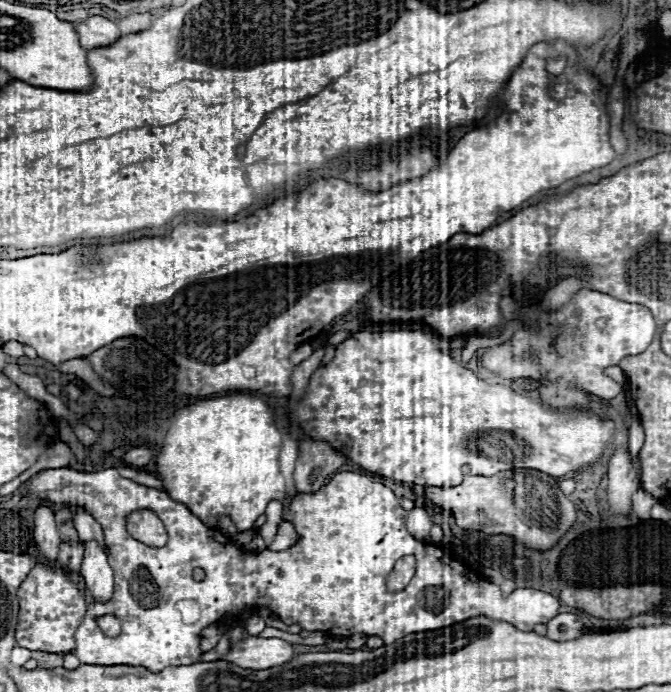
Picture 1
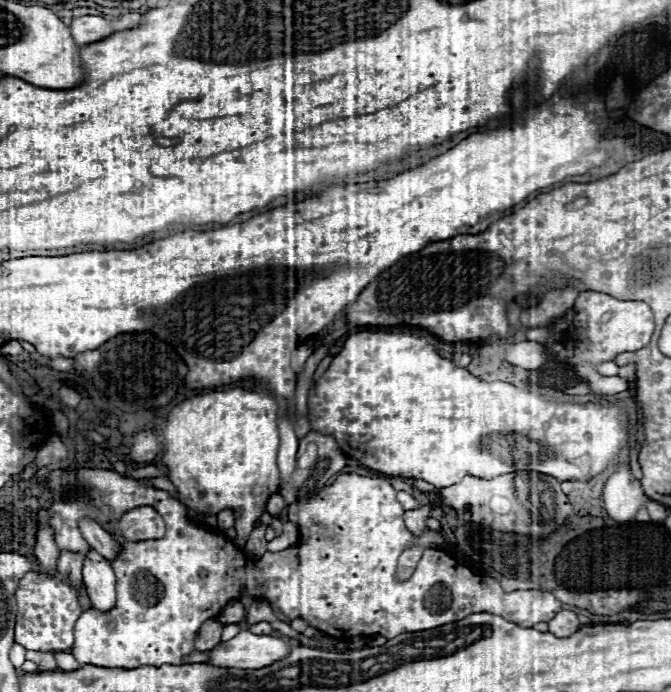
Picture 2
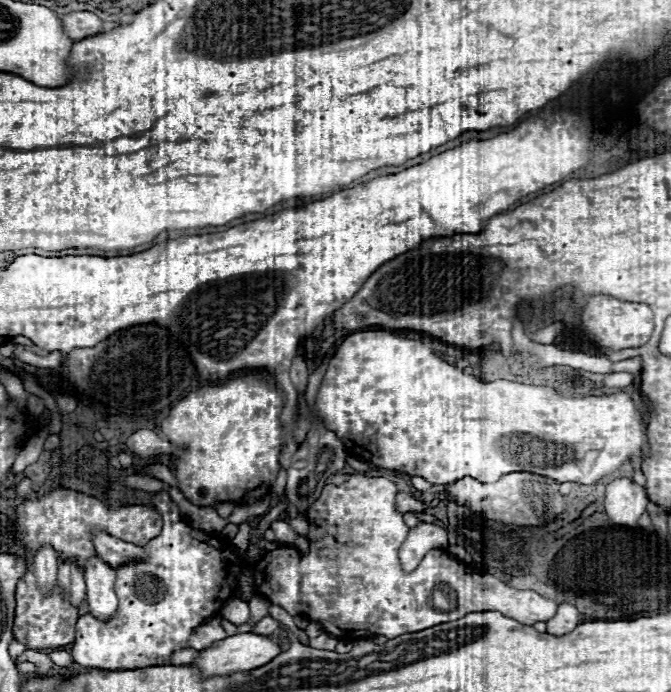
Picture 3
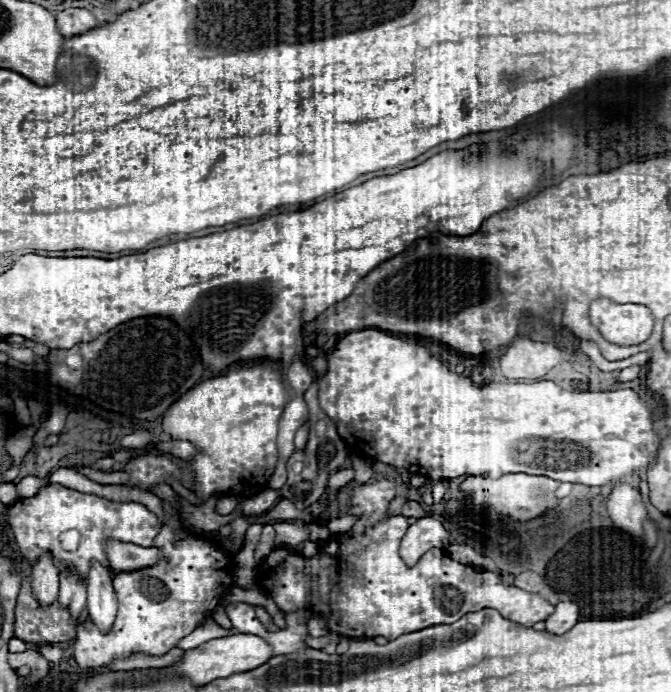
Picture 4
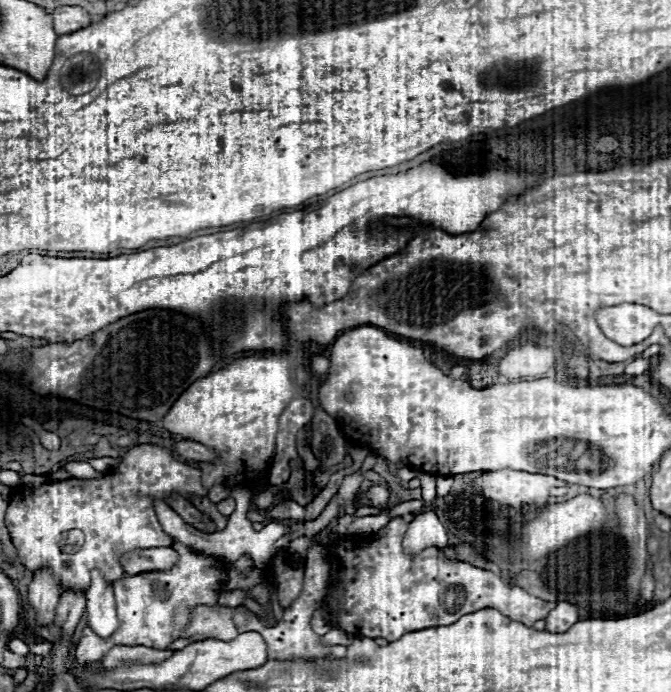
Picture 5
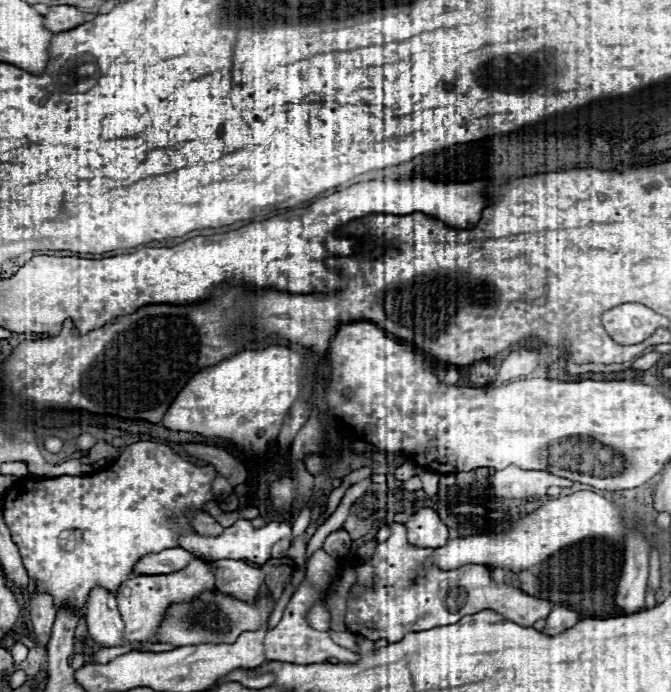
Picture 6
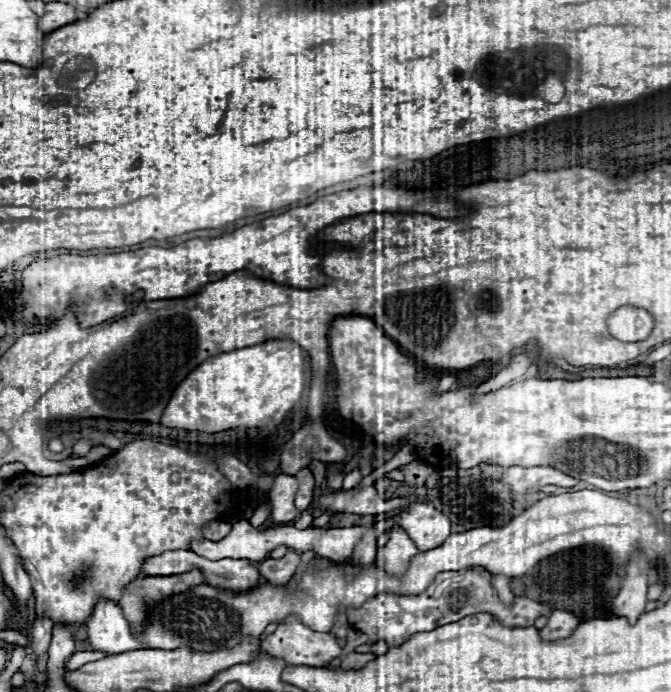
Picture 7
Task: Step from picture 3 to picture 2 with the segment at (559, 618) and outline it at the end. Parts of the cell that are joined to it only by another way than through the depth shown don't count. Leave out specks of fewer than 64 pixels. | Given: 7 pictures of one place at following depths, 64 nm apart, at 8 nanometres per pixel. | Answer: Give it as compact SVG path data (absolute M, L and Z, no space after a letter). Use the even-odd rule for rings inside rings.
M560 610L550 622L548 622L548 632L554 634L556 638L568 638L580 628L578 616L570 610Z

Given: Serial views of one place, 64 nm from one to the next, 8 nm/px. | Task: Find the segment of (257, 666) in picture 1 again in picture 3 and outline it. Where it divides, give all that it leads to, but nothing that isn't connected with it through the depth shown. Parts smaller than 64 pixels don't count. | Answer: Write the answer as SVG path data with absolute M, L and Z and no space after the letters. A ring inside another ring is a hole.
M244 632L214 642L200 652L192 666L198 666L202 676L232 674L234 670L254 670L254 666L264 666L278 654L282 654L282 650L274 638Z

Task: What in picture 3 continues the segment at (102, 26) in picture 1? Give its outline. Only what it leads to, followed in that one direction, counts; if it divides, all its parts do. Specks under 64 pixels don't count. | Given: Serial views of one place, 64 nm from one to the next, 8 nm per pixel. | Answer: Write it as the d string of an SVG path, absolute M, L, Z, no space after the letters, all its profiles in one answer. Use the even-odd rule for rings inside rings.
M72 12L62 16L62 26L66 30L66 34L78 42L82 38L88 38L90 34L102 34L104 30L104 22L92 14L92 12Z

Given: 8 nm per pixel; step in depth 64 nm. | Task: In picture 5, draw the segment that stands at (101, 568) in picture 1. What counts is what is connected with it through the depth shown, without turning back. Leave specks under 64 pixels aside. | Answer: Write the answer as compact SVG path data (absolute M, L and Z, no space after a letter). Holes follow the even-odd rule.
M92 570L92 584L86 590L86 610L88 610L88 624L98 636L108 638L118 630L114 590L102 578L100 570Z

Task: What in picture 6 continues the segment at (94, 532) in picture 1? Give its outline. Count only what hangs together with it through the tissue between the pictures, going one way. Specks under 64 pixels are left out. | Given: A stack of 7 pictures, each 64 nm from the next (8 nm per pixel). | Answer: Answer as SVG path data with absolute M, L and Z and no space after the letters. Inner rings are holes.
M166 548L162 552L142 556L134 564L132 574L134 576L140 576L140 574L170 574L174 570L182 570L192 558L194 558L194 554L184 550L184 548Z

